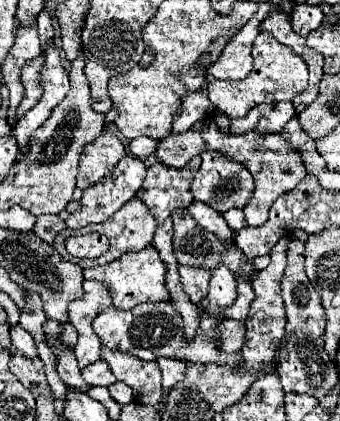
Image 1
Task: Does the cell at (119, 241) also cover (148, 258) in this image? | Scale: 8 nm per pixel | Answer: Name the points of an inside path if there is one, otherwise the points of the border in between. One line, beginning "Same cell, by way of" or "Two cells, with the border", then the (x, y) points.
Two cells, with the border (83, 269), (109, 264), (125, 253), (136, 253), (152, 245)

